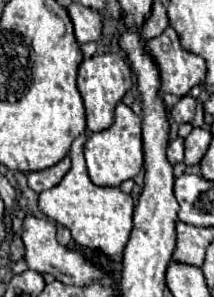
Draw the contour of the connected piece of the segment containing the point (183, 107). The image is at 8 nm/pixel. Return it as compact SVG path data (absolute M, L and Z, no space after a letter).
M184 96L180 98L180 102L170 110L170 116L178 122L178 124L186 124L194 120L194 110L196 110L196 100L192 96Z

